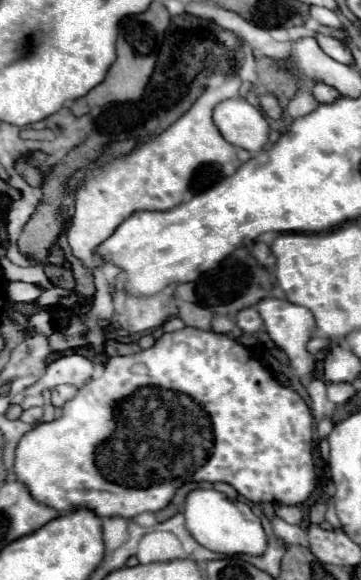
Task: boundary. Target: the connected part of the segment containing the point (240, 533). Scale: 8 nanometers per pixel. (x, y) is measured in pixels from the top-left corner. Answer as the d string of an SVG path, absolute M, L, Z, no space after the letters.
M195 489L187 495L185 503L185 523L187 531L195 537L197 543L207 547L209 551L235 555L235 553L247 553L247 555L261 555L267 547L267 537L261 527L259 517L253 515L251 507L243 501L231 501L223 493L215 489Z

